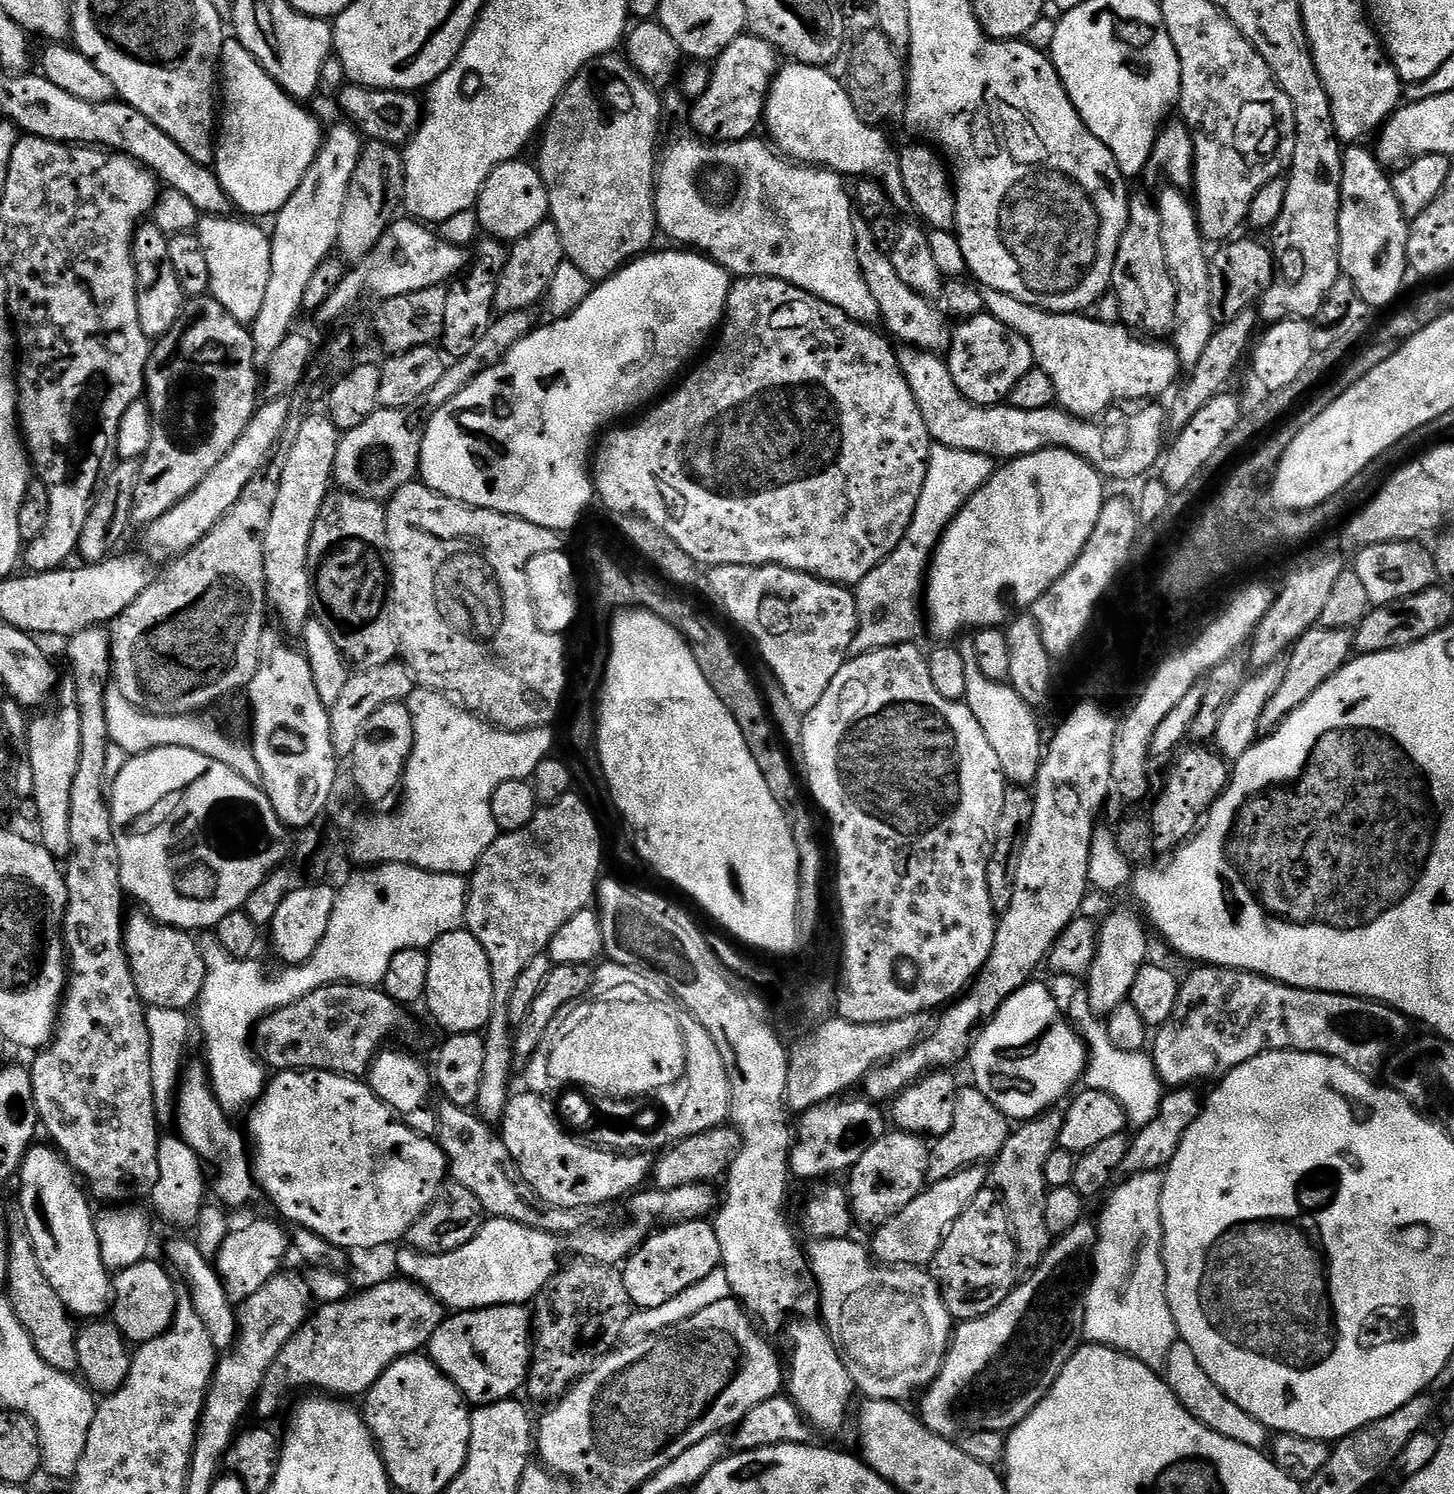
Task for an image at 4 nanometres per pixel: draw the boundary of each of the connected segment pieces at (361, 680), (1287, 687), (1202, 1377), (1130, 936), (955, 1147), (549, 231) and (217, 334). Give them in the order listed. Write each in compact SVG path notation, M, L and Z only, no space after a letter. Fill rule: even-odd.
M403 662L353 671L349 675L345 689L342 690L341 697L338 698L338 702L330 706L328 713L337 757L351 757L354 746L358 742L358 734L362 734L362 726L366 726L366 722L370 722L370 717L378 710L382 710L382 706L407 701L408 695L415 692L417 687L411 668Z
M1317 626L1310 629L1301 640L1297 640L1287 653L1288 665L1283 665L1284 677L1278 690L1274 690L1274 698L1270 698L1270 702L1266 702L1266 710L1262 710L1260 732L1264 734L1275 732L1289 714L1298 710L1298 706L1302 706L1306 702L1306 698L1310 698L1314 694L1314 690L1321 688L1339 668L1343 668L1348 663L1353 652L1354 636L1346 628Z
M1177 1339L1176 1344L1170 1350L1162 1369L1162 1375L1167 1380L1172 1393L1178 1398L1178 1402L1182 1402L1185 1410L1195 1420L1202 1422L1202 1426L1214 1430L1214 1434L1222 1434L1222 1438L1242 1442L1242 1446L1251 1448L1263 1449L1269 1443L1270 1430L1266 1425L1258 1422L1258 1418L1246 1414L1242 1406L1230 1402L1230 1398L1226 1398L1226 1394L1222 1394L1222 1390L1218 1390L1218 1386L1210 1382L1210 1374L1202 1370L1202 1362L1198 1362L1194 1350L1190 1350L1190 1346L1186 1346L1184 1340Z
M1120 908L1117 912L1110 913L1105 918L1104 924L1102 920L1102 925L1099 927L1096 957L1092 967L1086 973L1088 1005L1097 1014L1113 1012L1120 1004L1125 1003L1131 997L1134 978L1138 978L1138 974L1144 969L1145 964L1149 963L1149 929L1142 919L1141 913L1136 912L1131 912L1128 908Z
M975 1086L961 1087L958 1102L954 1106L954 1126L950 1126L950 1130L931 1145L928 1180L945 1180L965 1168L977 1167L981 1162L995 1161L1002 1146L1006 1146L1009 1135L1010 1121L1002 1114L1002 1110L998 1110L998 1106L994 1106L994 1102L990 1102L990 1098L986 1098L986 1094L982 1094L982 1090Z
M550 222L534 226L530 234L526 234L511 245L508 261L498 282L495 311L503 314L535 309L535 304L539 300L541 303L547 297L550 282L554 282L554 273L558 271L558 266L564 263L566 257L562 250L562 234L558 234L558 226Z
M211 298L193 299L187 305L179 325L171 328L165 336L161 336L159 340L155 341L148 357L148 369L144 372L144 387L148 409L152 411L152 437L150 438L148 452L142 457L138 486L134 486L132 524L136 526L138 524L140 524L139 526L150 525L158 518L162 518L162 514L174 510L174 506L178 506L178 502L182 502L188 497L202 482L202 478L206 478L206 474L210 474L210 470L214 470L214 466L218 466L218 462L222 462L222 458L226 458L226 454L230 454L230 446L234 446L234 442L238 442L238 438L242 438L242 430L246 430L250 418L256 413L258 407L258 399L256 400L256 392L258 396L258 365L251 331L245 325L240 324L238 318L230 315L217 300Z

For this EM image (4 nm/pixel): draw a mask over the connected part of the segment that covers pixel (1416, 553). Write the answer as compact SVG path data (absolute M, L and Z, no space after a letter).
M1395 540L1389 544L1375 544L1369 548L1362 548L1355 553L1356 564L1354 564L1354 571L1356 571L1358 579L1366 589L1369 605L1390 606L1396 600L1404 600L1407 596L1416 596L1419 592L1424 592L1437 583L1436 557L1429 549L1427 552L1423 548L1424 546L1423 543L1411 540Z

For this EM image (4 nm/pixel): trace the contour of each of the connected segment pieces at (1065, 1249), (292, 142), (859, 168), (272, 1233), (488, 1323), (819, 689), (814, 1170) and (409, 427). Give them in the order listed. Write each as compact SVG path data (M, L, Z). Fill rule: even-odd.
M1085 1218L1078 1222L1078 1226L1074 1226L1074 1230L1070 1230L1067 1234L1059 1237L1049 1248L1044 1260L1040 1265L1031 1269L1029 1280L1021 1279L1013 1288L1012 1293L1006 1298L1006 1302L1002 1302L1002 1306L998 1306L990 1314L979 1316L976 1320L963 1321L955 1329L952 1343L948 1349L948 1356L944 1359L942 1370L938 1374L936 1381L928 1385L926 1391L919 1397L920 1408L918 1407L918 1415L923 1420L925 1426L930 1431L939 1436L946 1436L949 1438L963 1438L970 1432L1002 1432L1009 1433L1013 1428L1017 1428L1021 1422L1042 1402L1042 1398L1054 1386L1057 1378L1064 1373L1066 1362L1070 1362L1070 1358L1076 1351L1085 1343L1086 1337L1084 1335L1084 1293L1083 1287L1076 1288L1076 1276L1080 1276L1089 1271L1090 1265L1094 1260L1094 1253L1096 1250L1096 1229L1097 1225L1090 1222L1091 1219Z
M235 38L225 39L222 50L220 51L220 67L218 69L218 80L222 85L222 111L218 116L218 139L215 141L216 159L214 161L214 171L218 182L222 186L222 190L226 190L226 194L232 200L233 205L237 209L240 208L252 218L260 218L256 216L268 216L280 211L282 206L286 206L286 202L294 194L294 190L298 190L298 186L302 182L302 178L306 178L306 170L310 170L310 166L314 162L314 158L320 152L320 145L322 143L322 128L320 132L320 124L307 112L303 103L297 102L292 97L286 95L277 84L274 78L270 78L270 74L266 74L266 70L262 70L262 66L250 54L250 50L246 50L246 46L242 46L242 42Z
M788 62L777 71L768 91L768 101L764 107L763 127L768 127L771 143L789 161L799 162L804 166L823 166L833 172L839 172L845 178L876 178L888 191L888 200L896 208L909 207L906 185L902 183L900 154L888 145L884 137L884 128L862 122L858 118L858 110L854 110L854 102L850 102L850 94L843 83L840 84L831 76L829 69L815 64L798 64Z
M256 1220L245 1228L237 1227L226 1238L226 1242L222 1242L222 1250L217 1254L214 1263L233 1305L239 1306L246 1298L250 1298L250 1294L262 1290L262 1286L266 1286L266 1282L270 1282L270 1278L274 1278L285 1267L284 1259L287 1258L288 1252L290 1256L290 1232L283 1223L280 1224L275 1224L272 1220Z
M500 1304L496 1308L476 1308L472 1312L456 1312L449 1315L434 1330L428 1339L426 1355L429 1360L458 1386L464 1399L472 1406L497 1404L511 1400L516 1391L523 1389L528 1382L528 1372L532 1368L532 1313L523 1304Z
M767 564L765 568L751 568L750 566L718 566L717 568L708 568L710 588L707 592L709 597L713 597L718 603L724 607L724 612L756 643L756 648L760 651L760 656L764 659L766 667L772 671L772 680L782 686L782 690L786 694L786 698L790 698L794 710L798 713L806 713L814 710L814 706L818 706L818 702L822 702L822 694L826 694L826 690L830 686L830 682L834 682L834 674L838 674L838 670L842 670L845 660L849 659L852 650L852 639L856 633L858 624L858 614L856 613L855 595L845 585L831 584L825 580L819 580L816 576L808 576L804 572L795 572L789 568L780 568L777 564Z
M833 1098L827 1104L819 1104L803 1113L799 1117L800 1132L795 1133L794 1143L792 1145L792 1154L790 1157L790 1172L793 1177L796 1176L800 1180L820 1180L823 1176L832 1176L835 1172L851 1173L853 1166L858 1162L858 1158L862 1158L862 1154L866 1154L866 1150L870 1150L870 1146L874 1146L874 1142L878 1142L878 1138L882 1138L890 1131L890 1120L879 1103L873 1102L867 1098L859 1098L860 1100L844 1100L848 1098Z
M377 407L374 414L370 414L370 418L366 418L366 422L362 422L362 426L354 426L354 430L343 433L338 442L338 450L334 458L334 470L332 471L334 477L334 484L337 489L348 492L352 496L361 496L367 500L378 500L387 502L392 499L392 496L398 491L402 490L402 486L413 483L417 479L420 471L420 446L418 443L418 428L416 432L416 411L415 407L411 408L381 408Z

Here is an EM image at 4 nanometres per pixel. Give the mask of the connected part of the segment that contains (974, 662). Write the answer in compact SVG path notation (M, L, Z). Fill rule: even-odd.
M961 639L958 647L966 664L966 694L963 703L967 704L974 718L978 718L978 726L982 726L990 746L994 746L994 754L998 754L998 762L1002 762L1005 781L1016 786L1035 785L1038 770L1046 755L1046 740L1040 737L1037 713L1007 683L991 680L982 674L971 639Z

